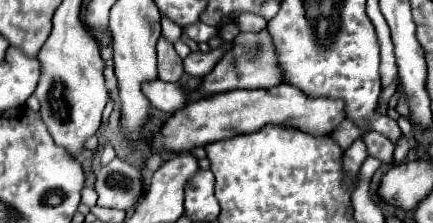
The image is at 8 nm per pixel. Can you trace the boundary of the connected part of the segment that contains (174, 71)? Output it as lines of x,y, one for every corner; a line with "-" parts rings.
163,37
157,43
159,55
159,79
163,81
177,81
183,75
183,59
175,53
173,43
165,41

